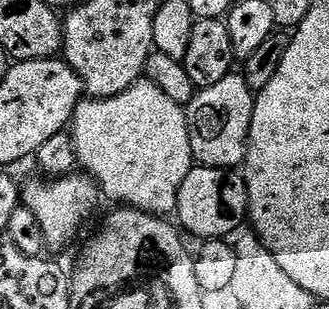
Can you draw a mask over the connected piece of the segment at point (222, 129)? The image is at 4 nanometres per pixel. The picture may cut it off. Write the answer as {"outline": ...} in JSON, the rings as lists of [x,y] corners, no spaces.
{"outline":[[[240,73],[222,77],[218,85],[199,88],[186,106],[193,160],[201,167],[216,167],[219,171],[239,168],[246,157],[255,104],[256,96]]]}

